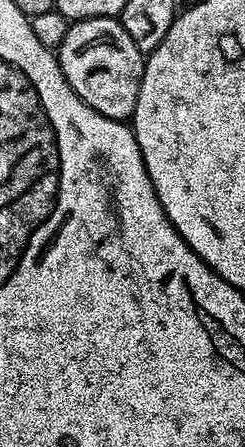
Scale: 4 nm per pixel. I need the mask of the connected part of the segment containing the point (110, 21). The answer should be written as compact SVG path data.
M104 16L70 23L67 38L63 38L59 49L59 59L70 86L96 112L122 122L132 117L146 57L120 19Z

